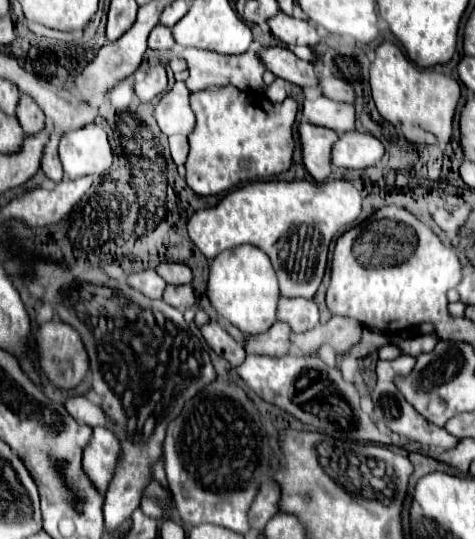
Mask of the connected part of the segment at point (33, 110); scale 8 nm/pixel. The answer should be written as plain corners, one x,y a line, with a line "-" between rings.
21,95
21,101
17,105
17,119
23,127
23,133
25,135
33,135
33,133
39,133
41,129
45,129
47,125
47,117
45,113
39,109
39,105
27,97
27,95

